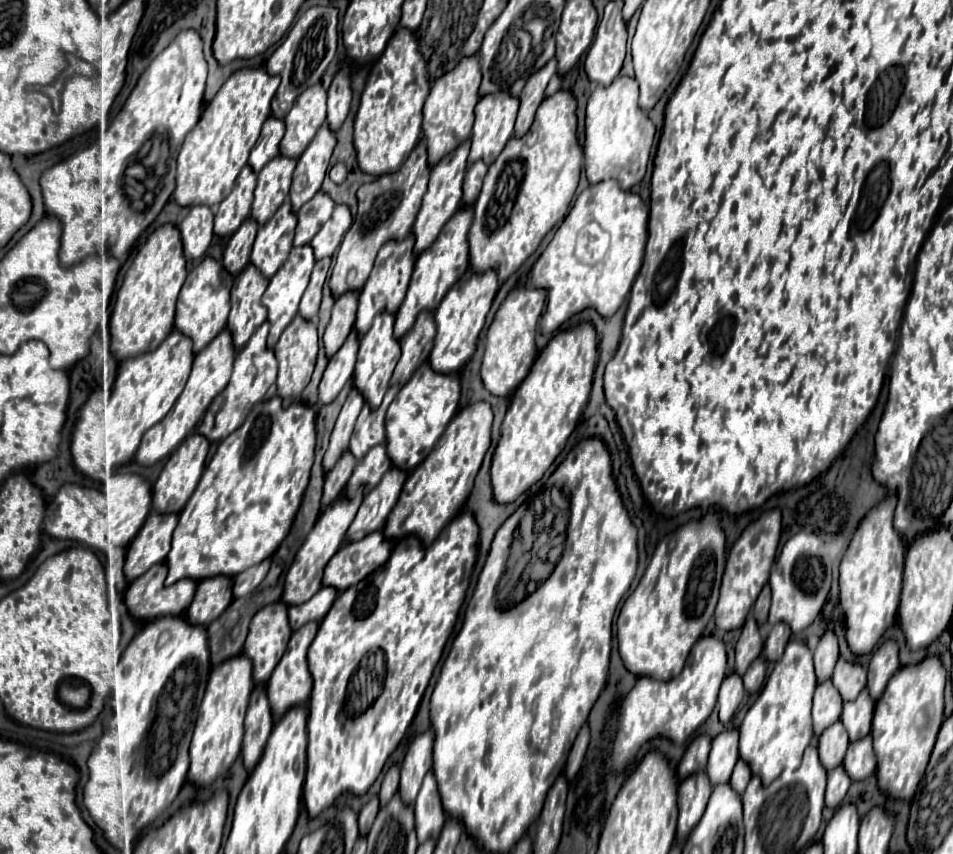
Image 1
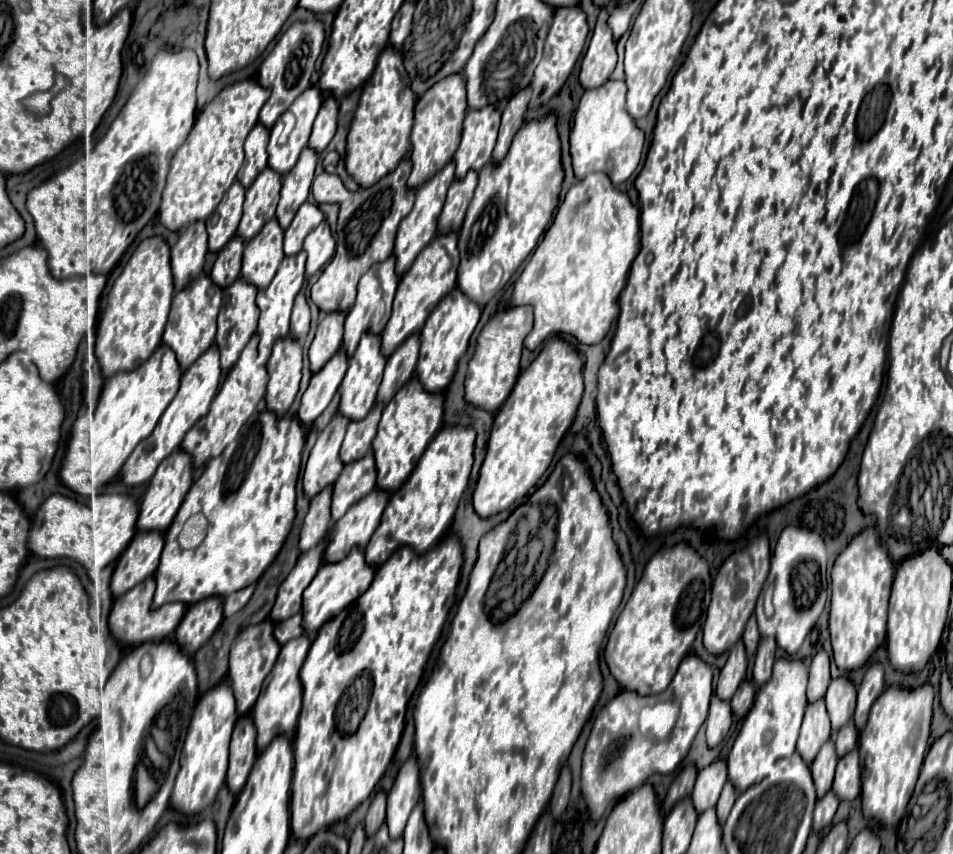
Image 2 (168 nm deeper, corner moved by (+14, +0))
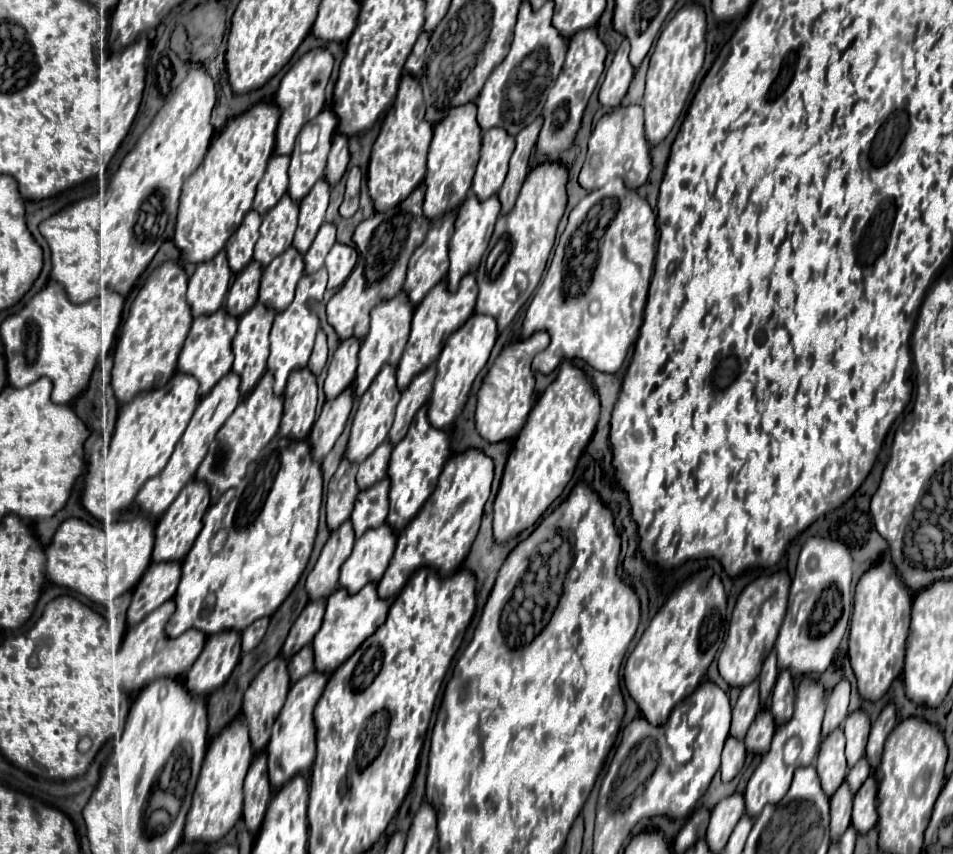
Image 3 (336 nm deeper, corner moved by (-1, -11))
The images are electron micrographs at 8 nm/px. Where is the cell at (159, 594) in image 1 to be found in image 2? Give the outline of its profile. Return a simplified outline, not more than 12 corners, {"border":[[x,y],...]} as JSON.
{"border":[[154,577],[114,599],[110,631],[138,647],[162,641],[186,613],[182,603],[152,611]]}

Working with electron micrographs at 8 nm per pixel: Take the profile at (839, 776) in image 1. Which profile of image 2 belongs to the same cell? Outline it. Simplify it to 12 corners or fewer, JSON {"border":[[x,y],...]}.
{"border":[[830,791],[816,803],[814,833],[832,825],[838,797]]}

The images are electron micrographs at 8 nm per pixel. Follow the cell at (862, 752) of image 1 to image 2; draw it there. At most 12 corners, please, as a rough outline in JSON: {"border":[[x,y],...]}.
{"border":[[856,749],[838,761],[832,791],[840,801],[860,795]]}

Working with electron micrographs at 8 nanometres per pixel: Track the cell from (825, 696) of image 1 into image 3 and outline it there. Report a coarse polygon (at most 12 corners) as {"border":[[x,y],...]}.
{"border":[[833,730],[817,754],[821,788],[831,796],[847,776],[845,736]]}

